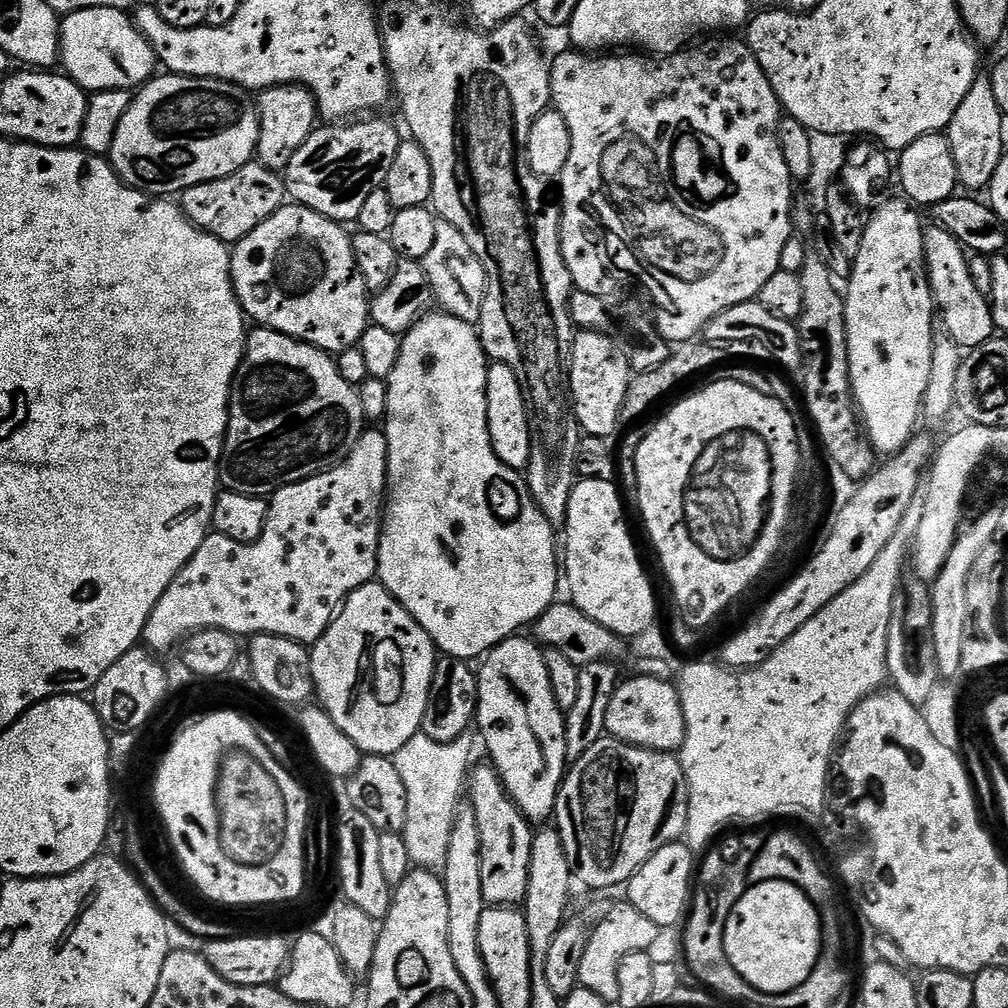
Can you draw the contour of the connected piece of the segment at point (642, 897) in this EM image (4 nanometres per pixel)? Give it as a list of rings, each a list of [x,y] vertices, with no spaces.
[[[677,842],[662,846],[633,876],[626,885],[627,903],[632,904],[650,922],[657,924],[662,930],[672,928],[683,921],[690,912],[690,901],[694,896],[694,853],[687,843]]]

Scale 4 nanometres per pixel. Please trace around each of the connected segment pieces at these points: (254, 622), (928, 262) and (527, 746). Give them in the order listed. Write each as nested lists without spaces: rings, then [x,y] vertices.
[[[365,430],[360,435],[360,440],[354,446],[354,450],[350,450],[350,454],[341,464],[336,464],[326,472],[319,472],[318,475],[311,476],[308,480],[300,480],[297,484],[279,488],[277,492],[272,493],[268,500],[266,526],[253,544],[230,542],[230,538],[225,536],[209,534],[202,542],[202,546],[198,546],[194,558],[190,558],[190,562],[186,562],[186,566],[182,566],[178,578],[174,578],[174,582],[170,582],[170,586],[166,586],[166,594],[162,594],[162,598],[158,598],[158,606],[154,606],[154,610],[144,627],[143,643],[153,653],[160,654],[163,648],[172,648],[176,643],[177,647],[189,634],[203,633],[203,628],[217,628],[220,632],[233,632],[236,636],[244,636],[243,638],[274,634],[282,638],[296,640],[299,644],[305,646],[315,644],[316,641],[322,638],[322,634],[326,629],[332,625],[332,621],[336,619],[337,612],[344,607],[344,601],[347,600],[348,596],[354,594],[354,590],[358,590],[364,584],[371,584],[377,579],[376,567],[378,566],[378,554],[380,553],[380,529],[386,507],[387,490],[388,440],[384,437],[383,431]]]
[[[930,226],[924,234],[925,267],[937,311],[942,314],[945,333],[962,350],[971,350],[993,339],[996,329],[989,299],[980,294],[972,281],[967,251],[941,226]]]
[[[524,634],[511,636],[508,640],[503,640],[497,648],[493,648],[487,656],[483,657],[481,668],[478,668],[478,679],[476,681],[476,689],[478,690],[478,698],[476,699],[476,719],[475,723],[480,724],[480,732],[478,731],[479,739],[482,744],[488,747],[487,759],[490,761],[493,768],[496,769],[500,776],[500,781],[504,783],[504,789],[508,792],[508,797],[518,806],[518,810],[526,817],[533,825],[540,826],[545,822],[553,819],[556,811],[556,799],[560,793],[560,785],[564,783],[566,769],[569,767],[568,751],[566,750],[566,723],[565,713],[560,711],[558,702],[554,698],[554,690],[550,686],[550,674],[546,670],[546,662],[544,661],[544,648],[537,644],[535,639],[524,637]]]

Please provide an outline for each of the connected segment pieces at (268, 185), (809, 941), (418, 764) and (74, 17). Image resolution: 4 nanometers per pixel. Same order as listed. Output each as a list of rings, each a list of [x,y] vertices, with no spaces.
[[[253,162],[242,166],[226,178],[218,178],[185,188],[178,203],[184,210],[184,217],[194,227],[201,228],[229,246],[234,246],[239,240],[246,238],[250,230],[266,222],[270,214],[284,207],[286,189],[281,173],[273,172],[259,162]]]
[[[767,880],[752,884],[734,906],[726,922],[724,940],[730,966],[759,992],[779,996],[802,986],[822,959],[820,912],[810,897],[790,882]]]
[[[471,731],[462,733],[449,744],[434,742],[434,738],[421,734],[410,738],[410,742],[395,754],[396,769],[402,778],[402,786],[406,786],[406,826],[402,835],[416,868],[440,870],[444,867],[456,814],[462,807],[460,795],[466,792],[475,744],[478,740]]]
[[[87,8],[67,13],[61,19],[59,63],[62,68],[64,64],[66,75],[89,94],[123,88],[136,90],[158,72],[154,50],[137,30],[133,17],[113,8]]]

